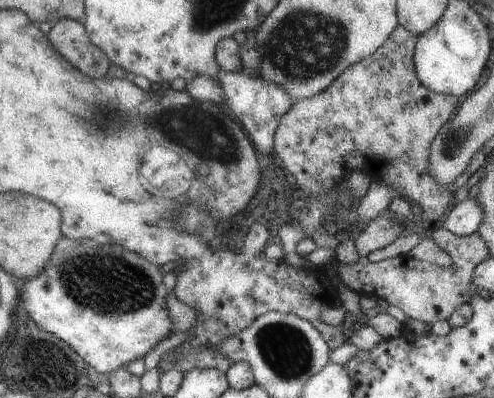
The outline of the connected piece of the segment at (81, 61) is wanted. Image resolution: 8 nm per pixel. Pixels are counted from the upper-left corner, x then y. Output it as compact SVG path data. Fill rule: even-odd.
M59 19L51 25L48 39L52 47L90 79L98 79L107 73L109 59L86 35L82 21Z

